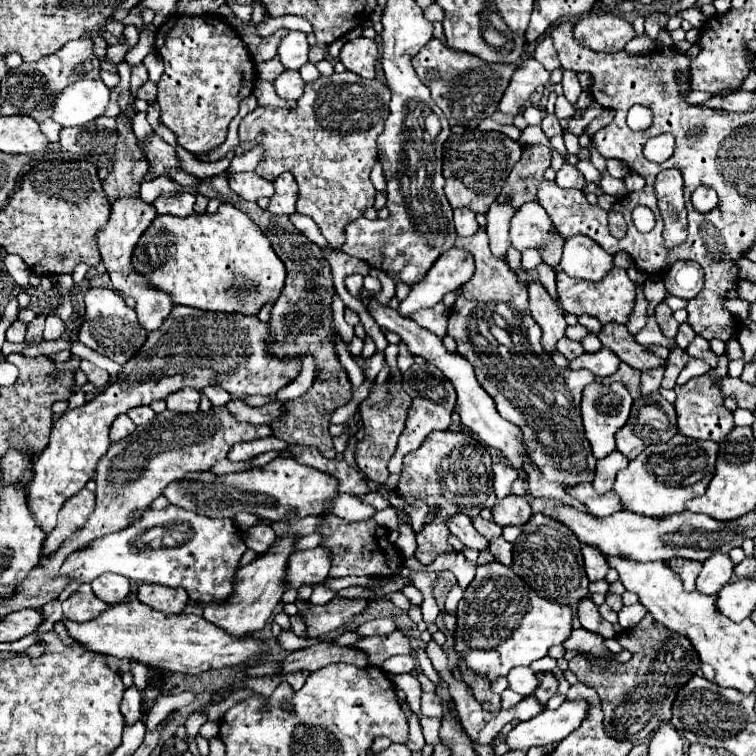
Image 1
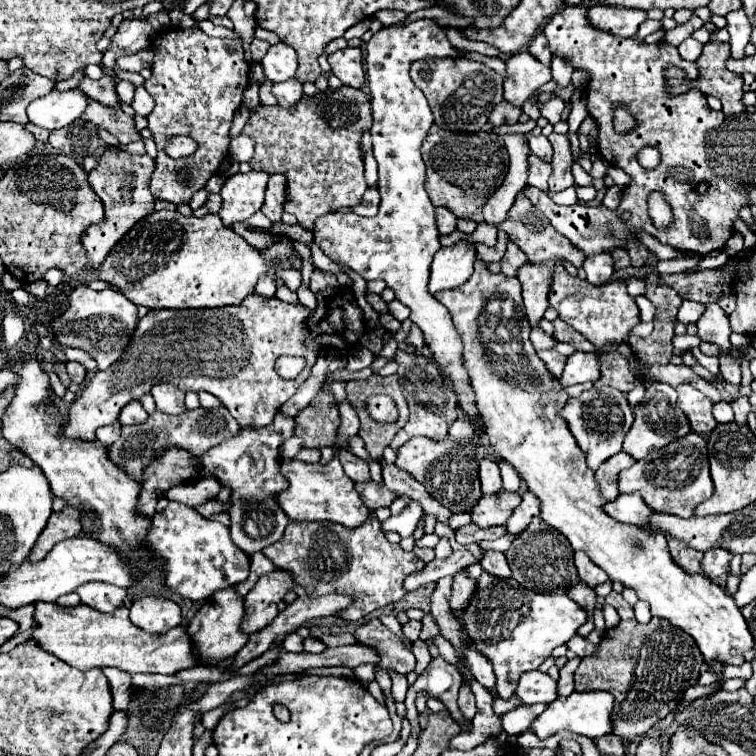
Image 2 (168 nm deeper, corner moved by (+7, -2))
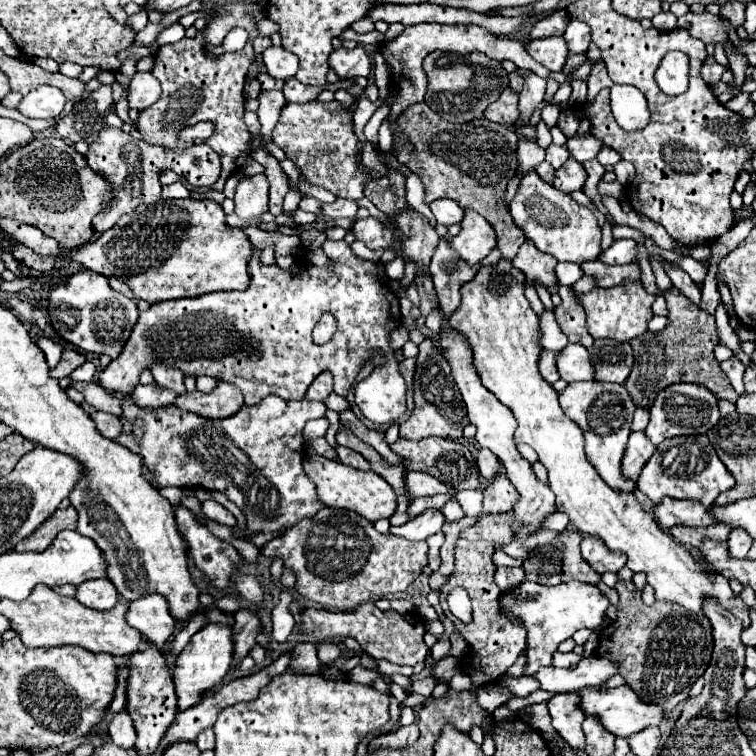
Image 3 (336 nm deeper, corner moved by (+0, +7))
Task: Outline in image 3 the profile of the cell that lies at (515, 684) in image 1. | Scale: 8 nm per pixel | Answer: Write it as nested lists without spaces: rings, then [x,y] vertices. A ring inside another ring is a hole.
[[[583,657],[573,669],[559,669],[555,665],[539,669],[535,679],[543,691],[567,693],[587,685],[603,685],[603,681],[617,673],[617,665],[601,657]]]

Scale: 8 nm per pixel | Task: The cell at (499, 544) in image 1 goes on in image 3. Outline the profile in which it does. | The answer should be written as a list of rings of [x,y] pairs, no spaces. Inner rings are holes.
[[[497,567],[495,571],[495,583],[499,585],[501,591],[519,585],[523,579],[525,579],[525,573],[521,567]]]

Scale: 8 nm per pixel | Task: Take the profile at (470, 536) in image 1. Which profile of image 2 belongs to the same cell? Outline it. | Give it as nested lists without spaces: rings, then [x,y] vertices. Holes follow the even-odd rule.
[[[380,458],[378,462],[382,464],[382,478],[386,478],[386,486],[390,490],[396,490],[398,494],[408,496],[412,500],[418,500],[424,506],[426,514],[434,514],[444,524],[448,522],[452,512],[448,508],[444,508],[438,500],[434,500],[420,482],[416,482],[408,472],[400,470],[396,464],[386,464],[384,458]]]

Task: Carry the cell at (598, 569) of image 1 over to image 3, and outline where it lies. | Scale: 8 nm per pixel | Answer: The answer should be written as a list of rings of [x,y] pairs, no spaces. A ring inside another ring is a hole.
[[[585,535],[581,541],[581,553],[583,559],[597,571],[597,573],[607,573],[613,571],[617,573],[623,565],[625,565],[625,555],[621,553],[613,553],[607,549],[607,545],[591,535]]]

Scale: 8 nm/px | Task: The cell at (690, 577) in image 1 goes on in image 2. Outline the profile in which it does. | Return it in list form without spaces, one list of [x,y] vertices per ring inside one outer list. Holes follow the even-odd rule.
[[[668,538],[668,546],[670,546],[670,552],[674,556],[674,560],[688,572],[688,574],[698,574],[702,572],[702,558],[704,554],[690,548],[690,546],[684,546],[684,542],[676,540],[676,538]]]

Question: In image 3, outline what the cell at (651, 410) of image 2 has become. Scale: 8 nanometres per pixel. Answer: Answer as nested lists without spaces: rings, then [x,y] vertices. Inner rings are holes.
[[[695,383],[669,385],[667,389],[663,389],[663,393],[659,393],[659,397],[655,397],[649,413],[651,413],[651,417],[649,417],[645,435],[653,445],[659,445],[663,439],[677,437],[677,435],[707,433],[719,421],[717,397],[707,387],[695,385]]]

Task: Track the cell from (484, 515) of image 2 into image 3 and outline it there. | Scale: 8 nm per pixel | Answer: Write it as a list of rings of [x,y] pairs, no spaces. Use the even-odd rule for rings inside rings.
[[[497,475],[485,489],[483,489],[483,513],[507,513],[519,501],[519,493],[505,475]]]

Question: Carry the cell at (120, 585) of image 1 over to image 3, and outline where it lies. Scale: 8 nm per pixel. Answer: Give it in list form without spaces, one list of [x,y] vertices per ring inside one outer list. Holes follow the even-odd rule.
[[[95,579],[95,581],[85,581],[83,585],[77,585],[77,595],[75,595],[85,607],[91,609],[111,609],[119,601],[119,593],[115,585],[111,585],[109,579]]]

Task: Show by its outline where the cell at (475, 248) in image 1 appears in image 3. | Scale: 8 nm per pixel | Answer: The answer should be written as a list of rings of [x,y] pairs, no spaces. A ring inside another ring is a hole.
[[[501,259],[495,267],[481,267],[477,275],[461,287],[461,305],[453,311],[451,315],[451,325],[461,331],[471,345],[473,359],[477,373],[483,381],[483,385],[503,403],[511,409],[511,413],[517,419],[517,429],[515,429],[515,443],[527,443],[531,445],[539,461],[547,467],[549,471],[549,485],[551,491],[555,493],[555,509],[561,513],[569,515],[571,527],[577,529],[583,535],[595,535],[599,537],[611,551],[619,551],[627,555],[627,567],[635,571],[643,571],[649,579],[647,583],[655,589],[659,601],[669,601],[685,607],[687,611],[695,615],[705,615],[703,613],[703,603],[707,599],[715,599],[719,605],[723,605],[727,611],[731,611],[735,617],[743,621],[743,629],[749,627],[749,613],[747,605],[739,595],[735,595],[729,587],[729,581],[721,575],[711,571],[703,561],[697,561],[683,545],[673,541],[669,533],[665,533],[653,517],[641,507],[637,497],[633,493],[619,493],[617,489],[611,489],[599,473],[595,473],[593,465],[585,459],[585,439],[583,431],[565,417],[561,405],[559,405],[559,393],[553,389],[551,383],[543,381],[543,375],[539,373],[539,353],[543,347],[539,347],[539,317],[533,313],[529,307],[529,301],[523,293],[523,283],[525,275],[519,269],[513,269],[509,261]]]

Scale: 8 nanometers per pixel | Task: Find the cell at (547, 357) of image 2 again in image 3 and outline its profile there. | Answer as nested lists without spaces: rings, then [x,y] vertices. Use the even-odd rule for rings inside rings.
[[[543,351],[541,357],[539,357],[539,371],[541,375],[549,381],[549,383],[555,383],[559,379],[559,373],[557,373],[557,365],[555,365],[555,357],[559,353],[551,353],[551,351]]]

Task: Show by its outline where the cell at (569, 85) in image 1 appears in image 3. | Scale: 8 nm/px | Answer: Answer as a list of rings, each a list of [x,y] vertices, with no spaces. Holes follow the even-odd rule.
[[[571,21],[563,39],[567,41],[569,53],[585,53],[591,43],[591,29],[583,21]]]

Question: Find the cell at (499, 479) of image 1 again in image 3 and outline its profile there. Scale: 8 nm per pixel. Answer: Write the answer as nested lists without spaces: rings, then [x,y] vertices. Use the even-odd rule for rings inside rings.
[[[479,449],[477,467],[479,467],[479,473],[485,481],[491,481],[491,477],[495,477],[495,473],[499,473],[499,469],[501,469],[499,459],[489,449]]]

